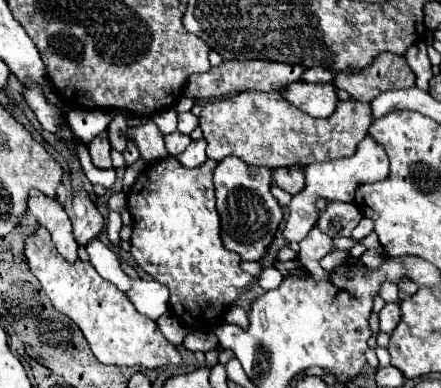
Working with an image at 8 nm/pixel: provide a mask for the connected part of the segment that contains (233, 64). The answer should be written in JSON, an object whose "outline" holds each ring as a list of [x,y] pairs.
{"outline":[[[230,60],[224,61],[218,67],[212,67],[206,73],[192,75],[188,79],[188,85],[184,89],[186,97],[196,97],[196,99],[214,99],[220,95],[230,95],[230,93],[240,93],[240,91],[280,91],[288,87],[290,83],[298,81],[300,75],[304,73],[302,65],[286,65],[270,60]]]}

